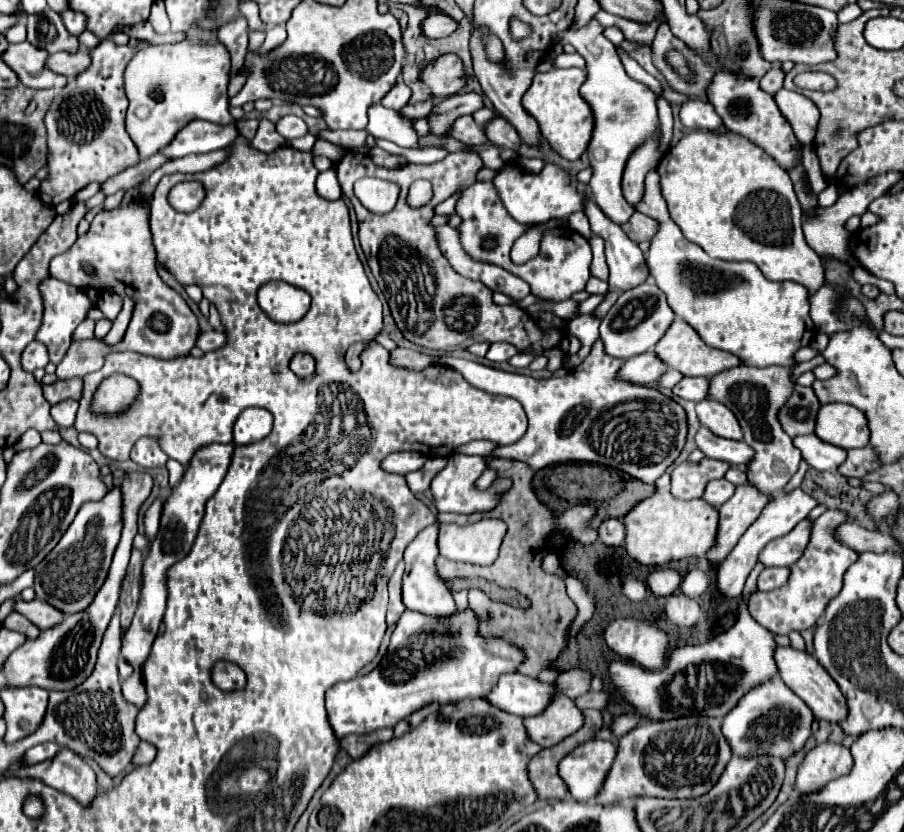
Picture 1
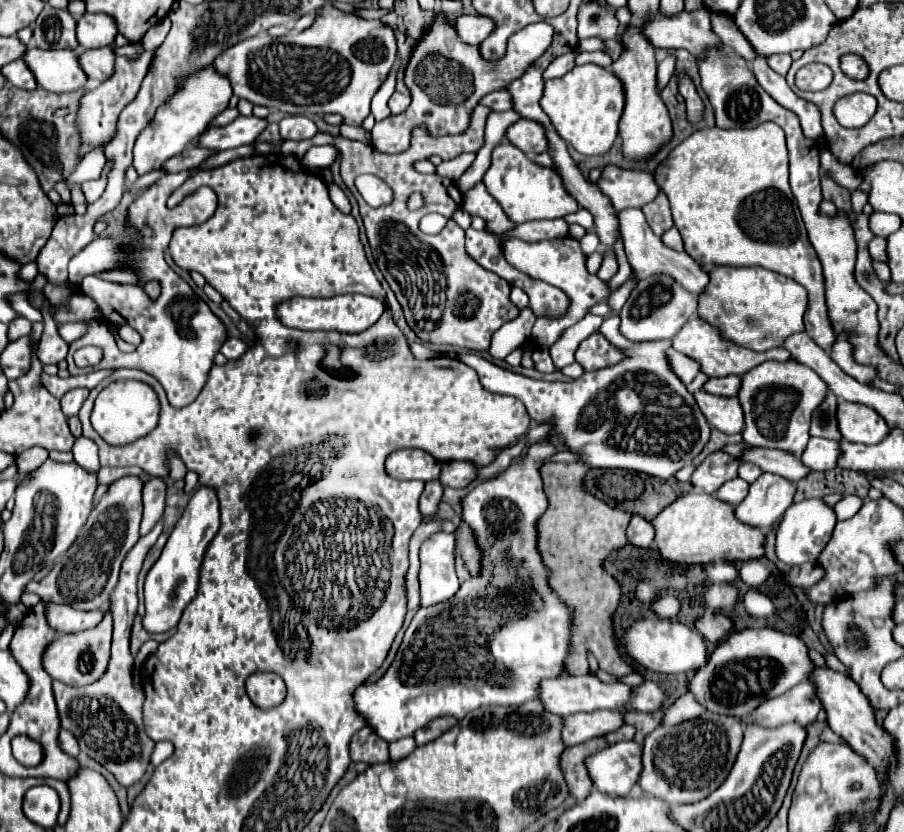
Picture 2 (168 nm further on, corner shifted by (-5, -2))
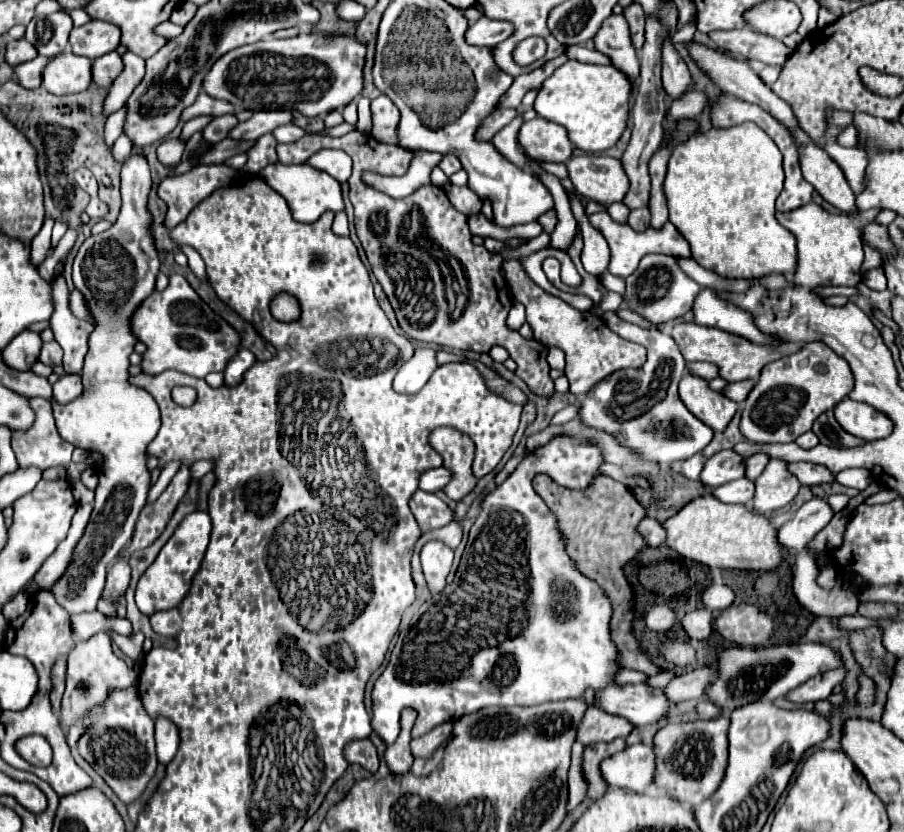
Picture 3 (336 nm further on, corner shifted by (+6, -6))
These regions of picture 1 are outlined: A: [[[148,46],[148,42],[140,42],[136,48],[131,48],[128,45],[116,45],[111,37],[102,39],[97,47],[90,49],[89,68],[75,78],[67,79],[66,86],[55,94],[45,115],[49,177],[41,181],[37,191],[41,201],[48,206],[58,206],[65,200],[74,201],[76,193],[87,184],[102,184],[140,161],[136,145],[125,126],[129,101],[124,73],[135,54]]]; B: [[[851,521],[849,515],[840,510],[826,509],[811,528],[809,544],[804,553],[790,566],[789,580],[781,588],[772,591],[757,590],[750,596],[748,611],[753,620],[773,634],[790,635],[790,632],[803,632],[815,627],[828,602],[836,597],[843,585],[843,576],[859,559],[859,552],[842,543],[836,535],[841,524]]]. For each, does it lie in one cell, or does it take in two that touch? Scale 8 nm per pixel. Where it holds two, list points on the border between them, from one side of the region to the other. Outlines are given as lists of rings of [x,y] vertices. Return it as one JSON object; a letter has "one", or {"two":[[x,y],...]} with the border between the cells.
{"A":"one","B":"one"}

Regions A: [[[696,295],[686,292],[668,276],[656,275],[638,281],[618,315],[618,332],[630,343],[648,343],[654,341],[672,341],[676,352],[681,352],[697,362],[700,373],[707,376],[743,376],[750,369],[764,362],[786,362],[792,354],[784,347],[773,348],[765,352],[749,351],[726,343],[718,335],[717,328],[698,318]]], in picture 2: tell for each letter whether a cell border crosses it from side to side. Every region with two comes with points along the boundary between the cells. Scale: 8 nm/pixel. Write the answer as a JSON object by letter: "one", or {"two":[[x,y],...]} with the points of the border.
{"A":{"two":[[695,315],[683,325],[672,340]]}}

